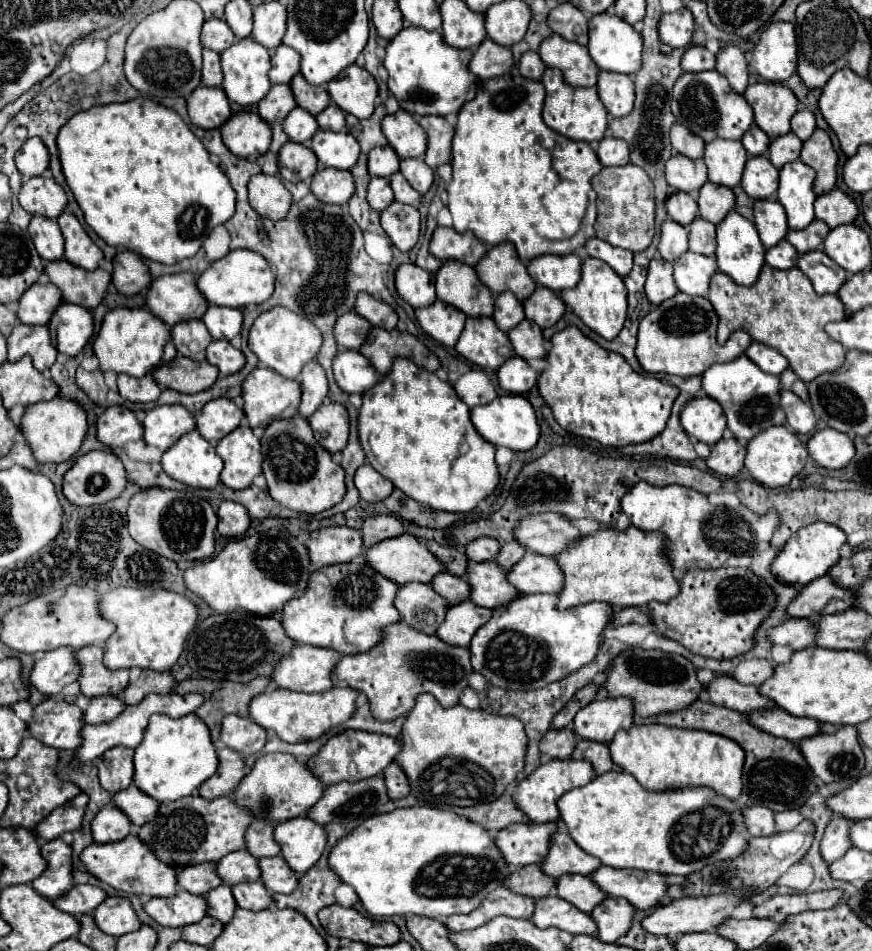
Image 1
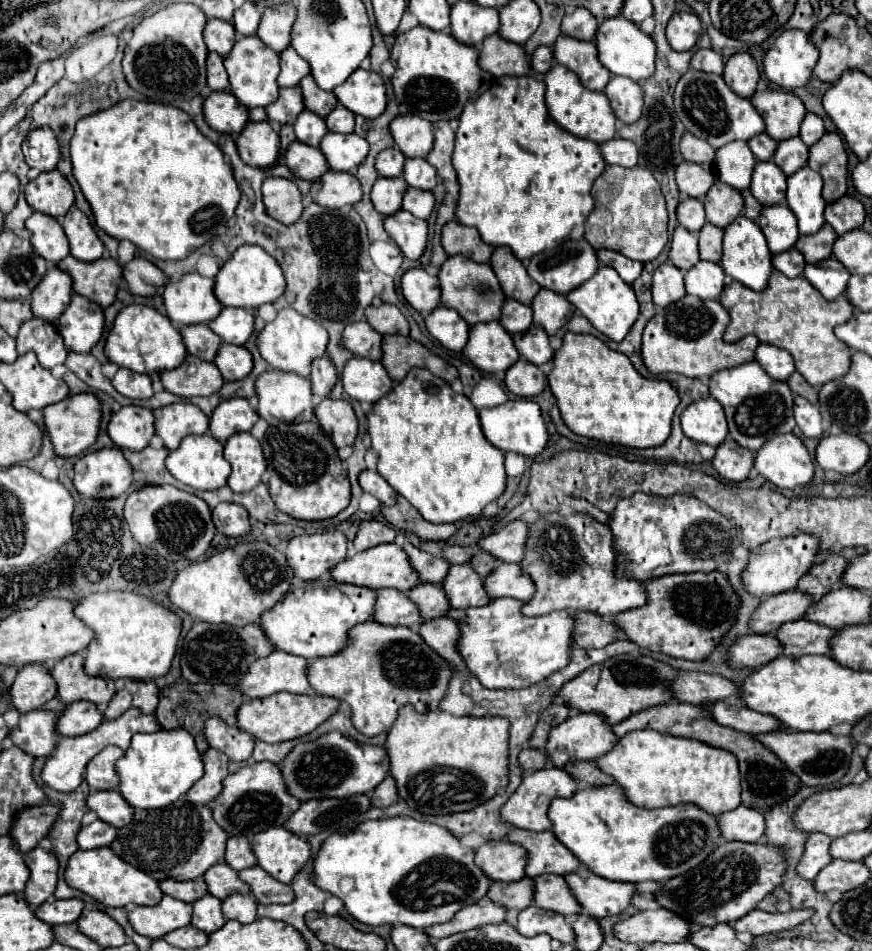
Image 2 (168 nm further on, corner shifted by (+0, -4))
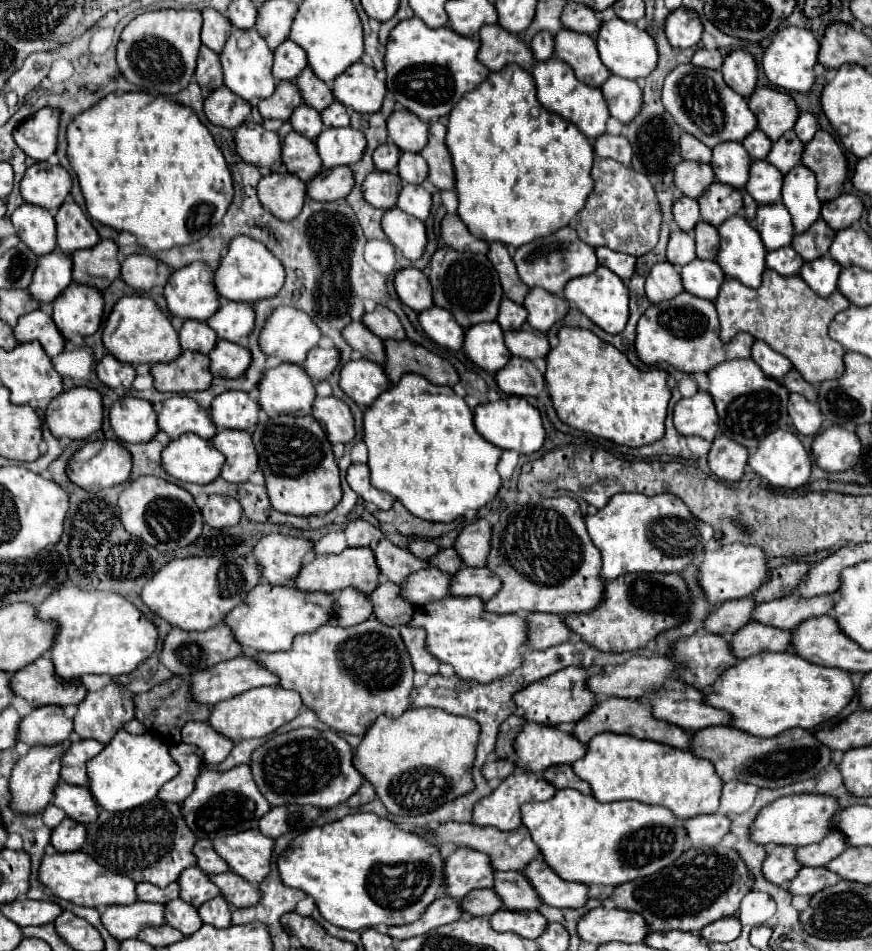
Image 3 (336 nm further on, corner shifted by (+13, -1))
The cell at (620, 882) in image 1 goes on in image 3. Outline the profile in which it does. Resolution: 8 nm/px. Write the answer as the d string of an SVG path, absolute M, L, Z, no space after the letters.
M541 857L533 859L521 871L531 887L535 889L541 903L551 907L581 907L587 901L587 887L585 885L569 885L569 881L561 881Z

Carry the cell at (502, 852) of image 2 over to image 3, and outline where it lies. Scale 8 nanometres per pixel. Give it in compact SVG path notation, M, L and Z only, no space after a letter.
M455 849L449 857L443 859L443 881L445 881L445 895L461 901L473 889L489 889L493 887L493 867L489 865L489 857L483 853L473 853L471 849Z

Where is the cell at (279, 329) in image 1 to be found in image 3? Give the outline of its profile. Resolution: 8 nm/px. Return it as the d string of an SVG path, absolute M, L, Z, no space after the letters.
M277 307L261 331L259 345L267 355L301 365L319 339L321 331L309 315L295 307Z

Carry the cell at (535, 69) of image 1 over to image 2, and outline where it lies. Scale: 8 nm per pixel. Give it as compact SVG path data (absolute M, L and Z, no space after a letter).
M538 46L532 54L532 70L538 72L538 74L544 74L550 70L550 66L554 64L554 58L552 58L552 48L548 46Z

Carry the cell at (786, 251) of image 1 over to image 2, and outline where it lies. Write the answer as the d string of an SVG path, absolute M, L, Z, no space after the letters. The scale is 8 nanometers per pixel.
M790 248L790 250L784 250L784 252L776 254L776 256L772 256L772 264L774 264L776 270L786 274L788 278L796 278L796 276L802 274L806 260L796 248Z

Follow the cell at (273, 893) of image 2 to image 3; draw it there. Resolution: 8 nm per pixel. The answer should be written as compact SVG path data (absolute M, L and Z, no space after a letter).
M227 871L227 873L213 875L209 879L219 887L221 895L233 907L245 907L245 905L255 905L257 903L257 887L245 883L243 877L237 877L231 871Z

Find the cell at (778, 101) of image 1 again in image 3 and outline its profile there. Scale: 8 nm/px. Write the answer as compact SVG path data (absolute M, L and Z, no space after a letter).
M757 87L749 97L749 107L753 113L757 113L759 129L771 141L777 141L785 131L793 129L799 117L799 109L793 97L773 87Z

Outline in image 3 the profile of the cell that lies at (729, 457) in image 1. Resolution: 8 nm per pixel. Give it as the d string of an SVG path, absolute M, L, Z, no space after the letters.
M721 435L709 451L709 469L723 481L739 481L747 465L747 449L737 441Z

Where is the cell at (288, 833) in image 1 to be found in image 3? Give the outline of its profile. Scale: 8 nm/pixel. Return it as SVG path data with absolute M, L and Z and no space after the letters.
M247 829L235 835L217 837L213 839L213 849L233 873L251 885L259 885L269 873L273 841L263 837L259 829Z

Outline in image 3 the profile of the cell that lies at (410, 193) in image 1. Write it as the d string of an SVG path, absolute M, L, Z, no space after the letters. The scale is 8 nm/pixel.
M409 183L403 185L397 207L401 207L405 213L425 221L429 217L431 205L433 205L433 201L431 201L431 193L427 189L423 189L421 185L409 185Z

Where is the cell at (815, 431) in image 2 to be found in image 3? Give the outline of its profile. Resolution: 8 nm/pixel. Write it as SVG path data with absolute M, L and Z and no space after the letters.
M791 393L787 409L789 409L789 415L791 415L795 429L801 435L817 435L819 433L823 417L821 417L821 409L817 403L807 401L799 393Z

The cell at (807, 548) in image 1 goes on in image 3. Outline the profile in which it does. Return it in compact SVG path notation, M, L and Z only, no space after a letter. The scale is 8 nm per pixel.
M723 545L717 551L705 551L703 563L697 567L697 581L705 593L705 599L711 605L719 605L729 599L741 599L751 593L755 593L761 587L761 581L765 581L765 573L769 573L767 557L761 553L761 549L751 545Z

